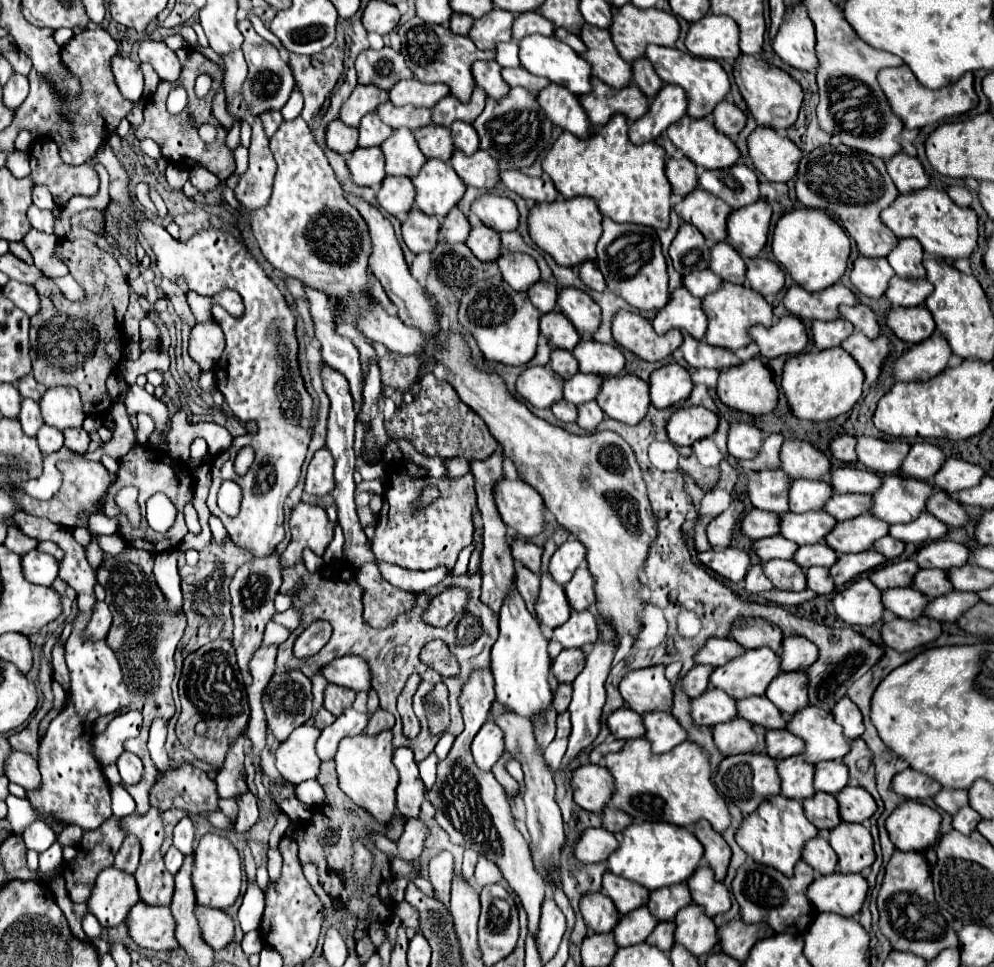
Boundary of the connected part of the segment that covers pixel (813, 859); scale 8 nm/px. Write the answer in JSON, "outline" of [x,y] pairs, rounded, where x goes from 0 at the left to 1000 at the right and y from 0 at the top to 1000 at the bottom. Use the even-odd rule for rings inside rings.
{"outline":[[[819,866],[819,868],[815,868],[815,870],[809,874],[807,888],[809,888],[819,901],[823,901],[823,903],[827,903],[827,905],[839,903],[839,901],[841,901],[841,895],[843,895],[841,882],[835,878],[833,870],[829,870],[827,866]]]}

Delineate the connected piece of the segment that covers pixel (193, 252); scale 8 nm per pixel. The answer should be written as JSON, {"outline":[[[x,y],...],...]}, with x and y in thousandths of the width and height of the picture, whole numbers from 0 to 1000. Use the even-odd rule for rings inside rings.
{"outline":[[[143,216],[141,243],[149,251],[161,282],[169,286],[171,293],[183,289],[189,301],[197,301],[199,305],[215,305],[223,299],[235,299],[245,309],[247,324],[241,330],[231,328],[219,315],[213,317],[213,328],[223,338],[227,349],[227,361],[215,380],[215,388],[217,398],[225,406],[233,427],[241,435],[260,437],[260,448],[249,450],[249,458],[258,466],[258,477],[245,493],[239,493],[233,481],[241,464],[235,464],[233,458],[231,466],[221,468],[213,481],[215,499],[209,512],[209,526],[225,541],[231,557],[237,564],[249,568],[256,576],[270,576],[286,557],[284,522],[300,499],[302,483],[314,452],[314,411],[310,408],[302,390],[300,353],[296,346],[298,330],[280,297],[268,286],[243,247],[209,237],[195,243],[191,249],[177,249],[163,233],[151,229]],[[229,495],[237,497],[243,506],[243,522],[237,535],[229,535],[217,522],[217,508]]]}

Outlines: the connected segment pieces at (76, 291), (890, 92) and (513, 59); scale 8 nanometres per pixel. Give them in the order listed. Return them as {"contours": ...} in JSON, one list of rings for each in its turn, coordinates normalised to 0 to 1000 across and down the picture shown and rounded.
{"contours":[[[[68,284],[68,289],[62,289],[60,299],[62,299],[62,303],[64,303],[70,311],[80,311],[80,309],[85,307],[85,301],[76,295],[76,291],[72,289],[72,284]]],[[[907,67],[907,69],[897,69],[897,71],[887,71],[883,75],[883,86],[893,100],[897,115],[909,125],[911,133],[926,133],[930,129],[944,127],[952,121],[968,119],[984,109],[984,98],[980,94],[980,78],[978,75],[972,75],[966,84],[962,84],[950,92],[938,94],[938,92],[930,92],[930,88],[926,88],[922,84],[920,75],[911,67]]],[[[519,42],[503,44],[503,47],[499,49],[499,63],[501,63],[505,69],[523,69],[521,44],[519,44]]]]}

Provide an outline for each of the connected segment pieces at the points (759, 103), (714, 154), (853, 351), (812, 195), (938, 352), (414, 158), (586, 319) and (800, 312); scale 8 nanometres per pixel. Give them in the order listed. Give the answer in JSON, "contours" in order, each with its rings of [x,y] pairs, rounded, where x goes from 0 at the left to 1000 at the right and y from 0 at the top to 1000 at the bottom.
{"contours":[[[[746,55],[738,65],[738,82],[763,129],[777,131],[777,133],[793,133],[795,129],[801,127],[809,96],[805,86],[799,80],[795,80],[789,71],[773,67],[765,59]]],[[[690,119],[682,127],[674,129],[670,138],[696,169],[708,175],[730,175],[744,162],[742,152],[718,131],[716,121],[696,123]]],[[[861,342],[847,355],[847,359],[867,380],[873,398],[877,398],[885,390],[887,375],[895,367],[895,353],[889,346],[885,346],[883,351],[873,351],[869,349],[869,344]]],[[[835,150],[819,154],[815,162],[805,166],[801,185],[801,204],[817,216],[829,216],[839,220],[851,241],[861,249],[863,260],[869,266],[891,266],[903,245],[885,229],[885,218],[891,216],[901,204],[903,195],[891,179],[891,169],[885,162],[873,160],[869,156],[857,156],[853,160],[843,158]]],[[[940,344],[901,373],[901,394],[934,394],[954,380],[956,369],[958,361],[954,361],[954,353],[946,344]]],[[[398,133],[396,140],[384,148],[384,156],[388,160],[388,179],[390,181],[406,181],[419,183],[425,171],[429,169],[427,158],[419,150],[416,138],[412,133]]],[[[577,297],[563,299],[561,315],[584,346],[596,346],[604,338],[604,317],[588,301]]],[[[841,293],[825,303],[813,303],[805,295],[797,295],[789,307],[791,320],[801,328],[811,330],[843,330],[845,315],[863,315],[863,307],[859,301],[849,297],[847,293]]]]}

